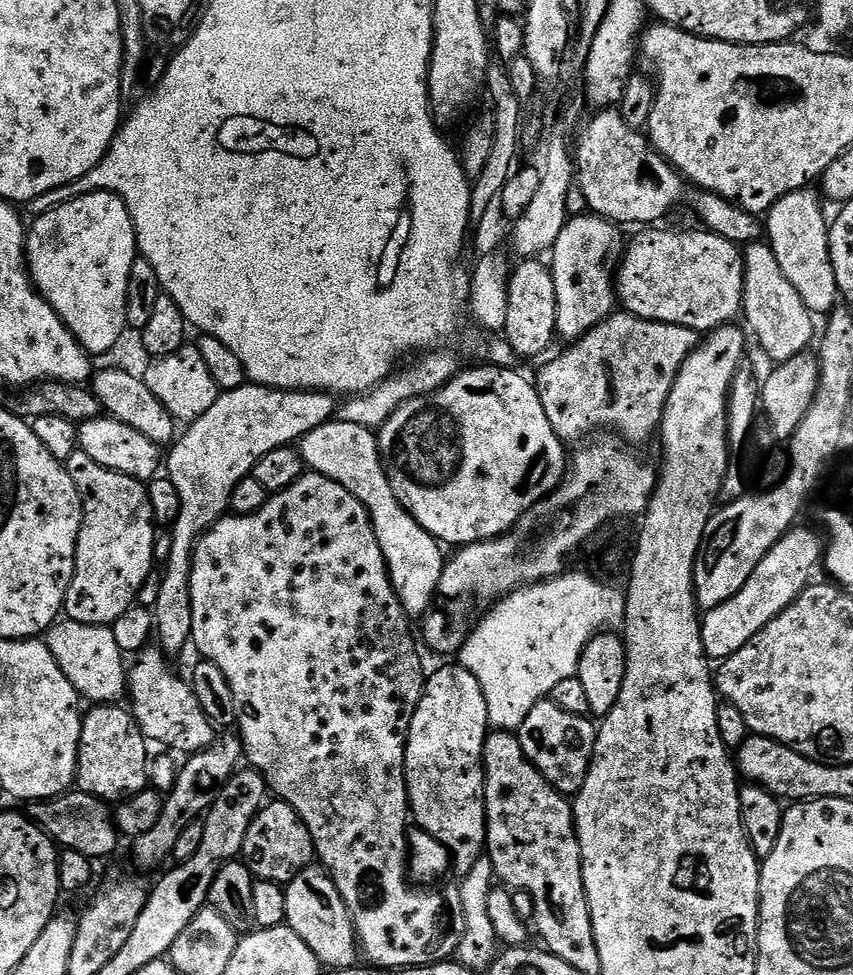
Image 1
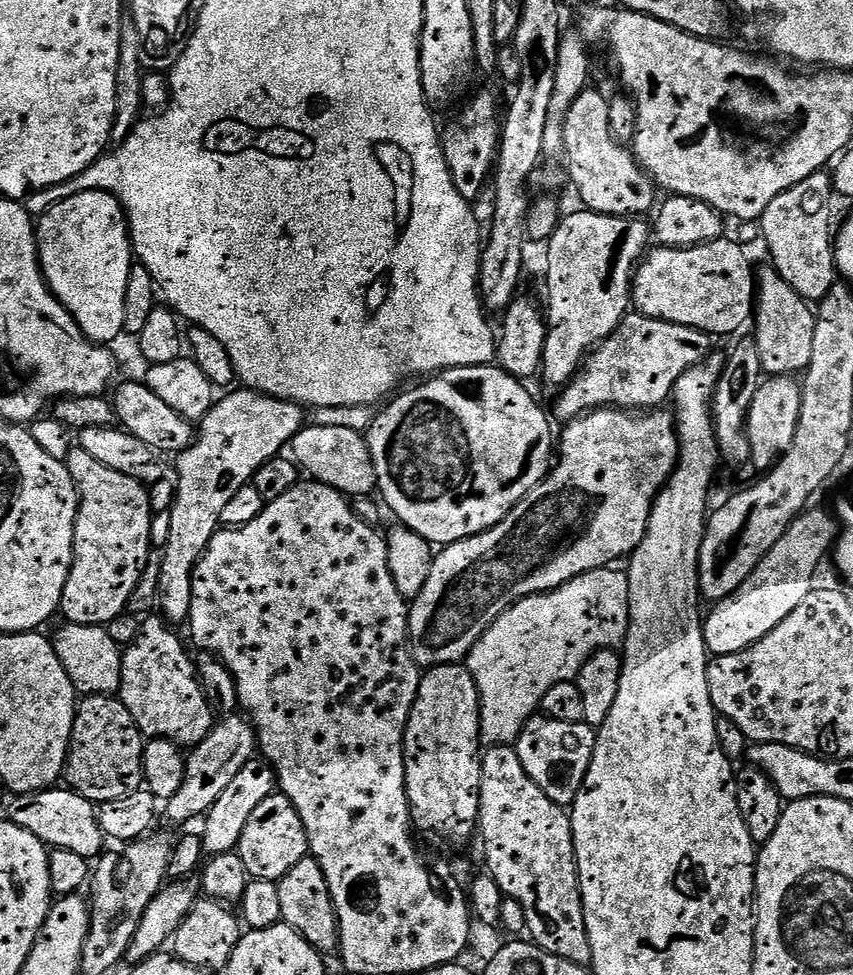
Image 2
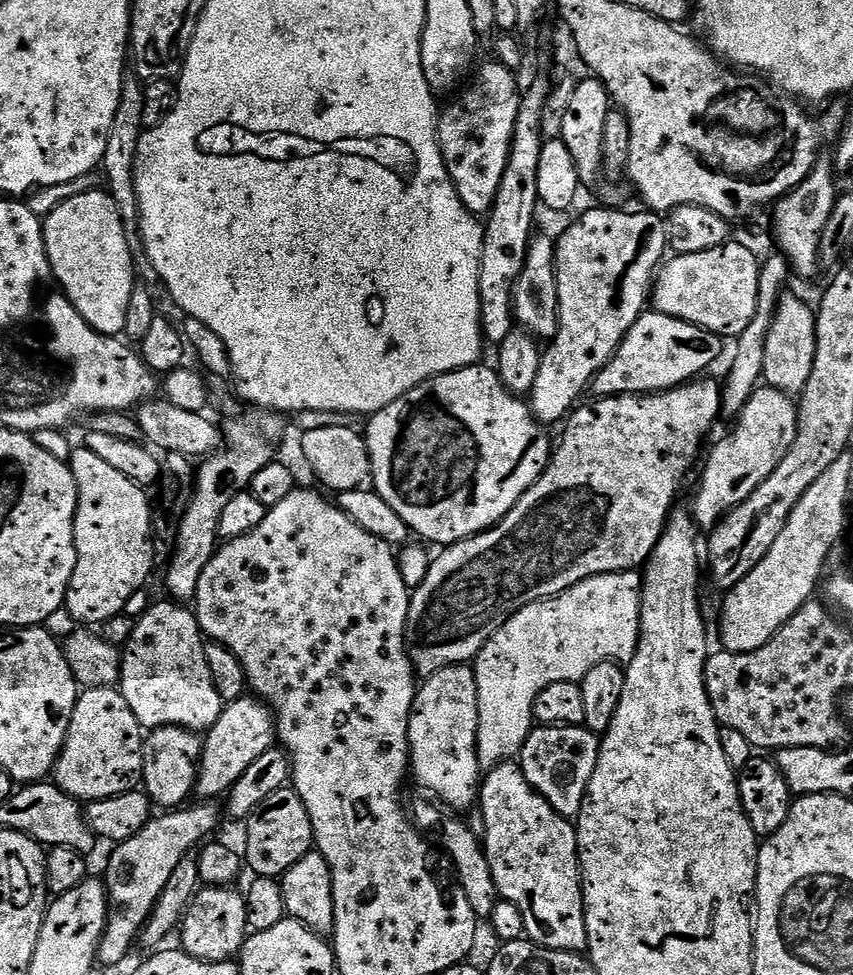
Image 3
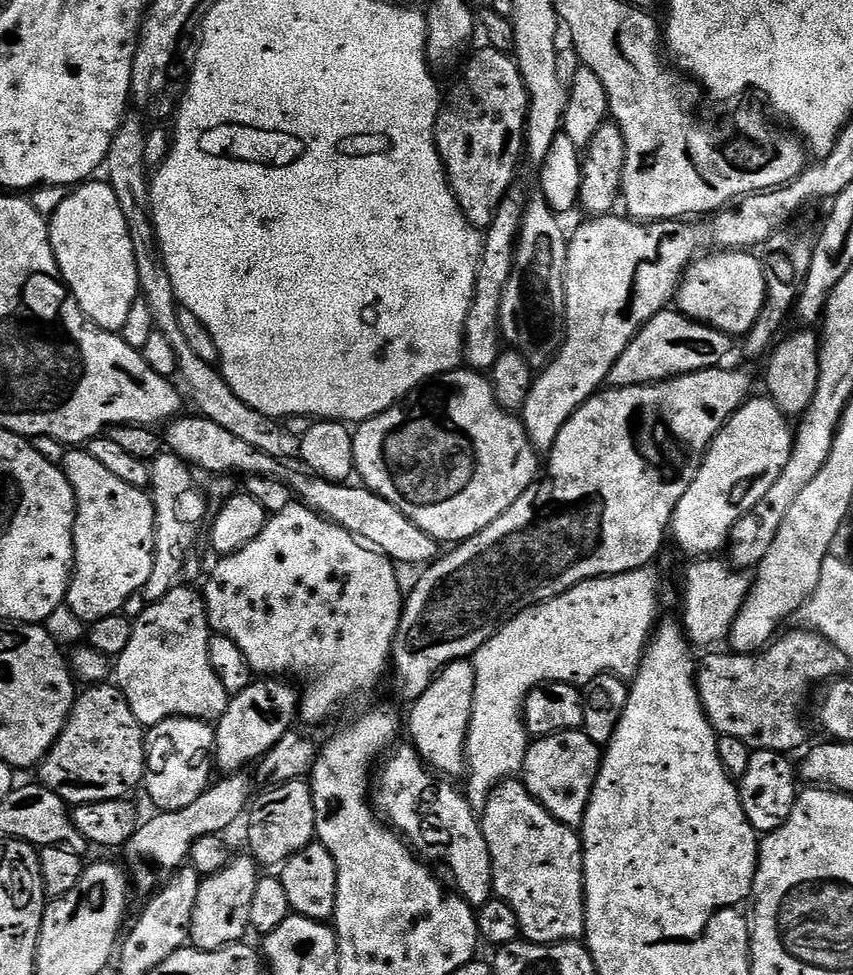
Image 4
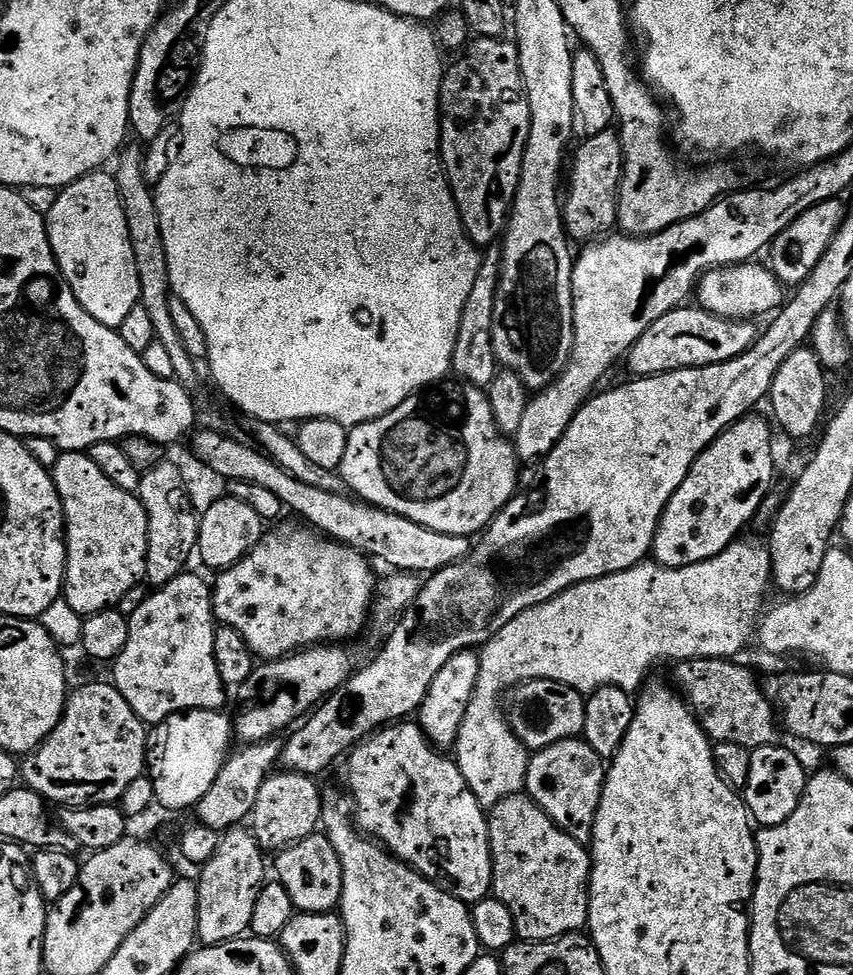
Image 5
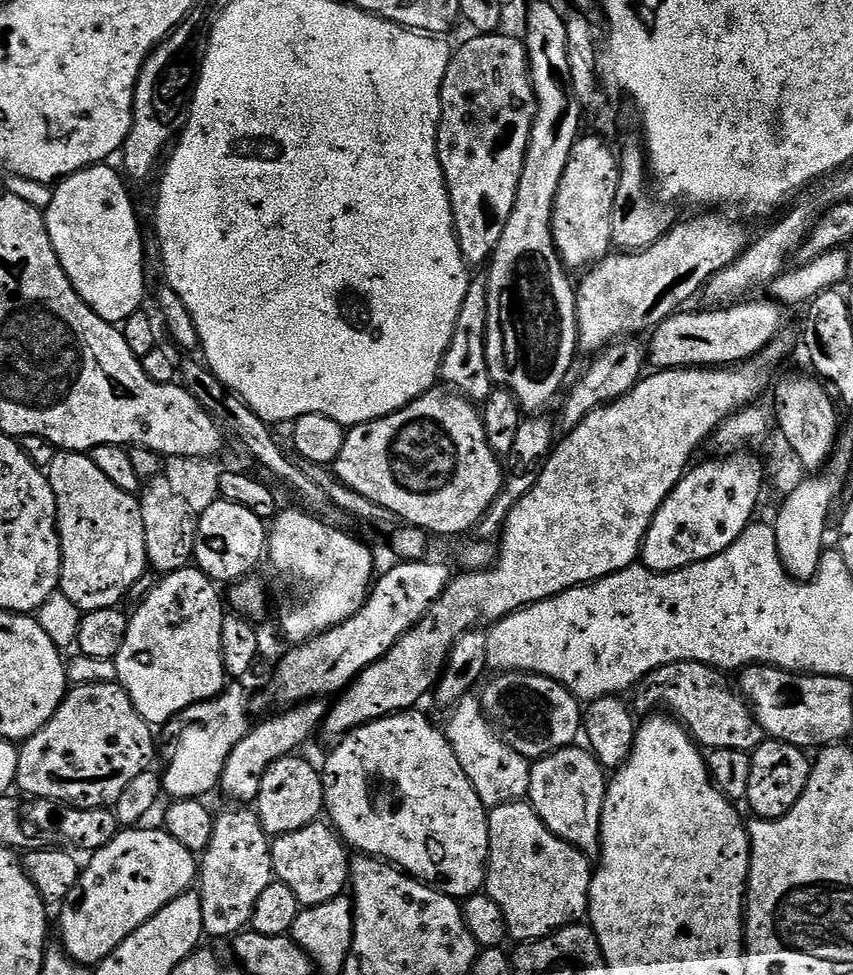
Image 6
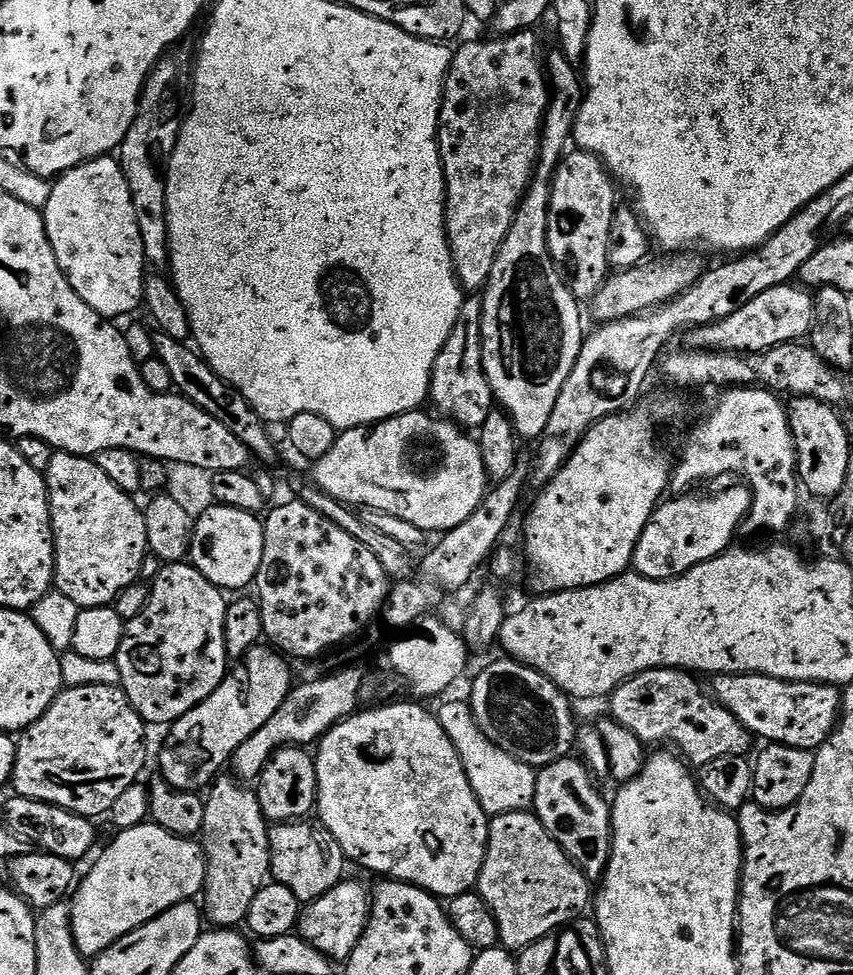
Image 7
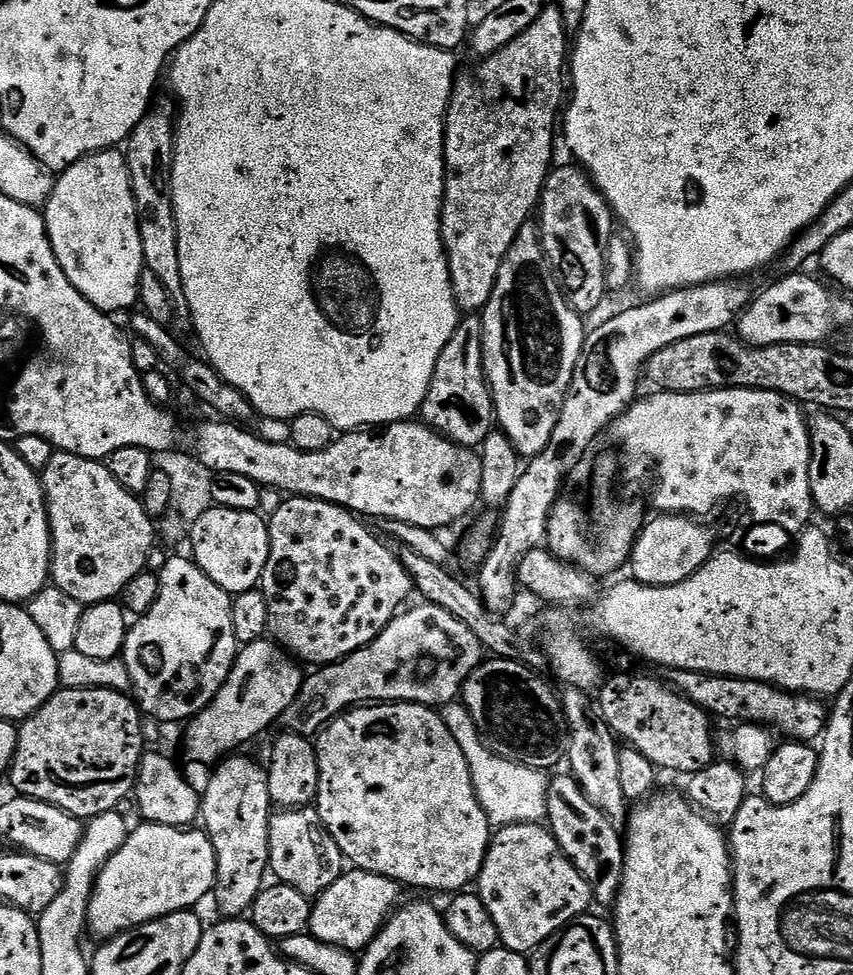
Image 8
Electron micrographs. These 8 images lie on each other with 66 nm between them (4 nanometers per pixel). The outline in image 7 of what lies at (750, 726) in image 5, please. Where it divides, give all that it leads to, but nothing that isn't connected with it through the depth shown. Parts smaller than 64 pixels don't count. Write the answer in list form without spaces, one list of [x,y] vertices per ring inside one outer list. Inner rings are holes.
[[[655,668],[623,680],[610,697],[611,719],[626,726],[626,730],[630,730],[630,734],[637,736],[645,746],[671,746],[692,766],[709,764],[714,762],[714,758],[723,758],[725,754],[748,756],[754,743],[752,733],[746,730],[746,726],[742,726],[742,722],[730,710],[726,710],[726,706],[717,702],[705,689],[703,692],[696,680],[699,679],[683,668]]]

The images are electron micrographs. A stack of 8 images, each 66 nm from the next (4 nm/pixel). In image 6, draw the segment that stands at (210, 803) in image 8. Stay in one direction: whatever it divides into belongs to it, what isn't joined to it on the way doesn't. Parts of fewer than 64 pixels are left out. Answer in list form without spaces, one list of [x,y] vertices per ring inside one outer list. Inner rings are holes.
[[[232,806],[229,812],[217,815],[214,819],[214,834],[210,838],[207,850],[198,860],[198,891],[202,902],[202,926],[205,933],[212,936],[235,937],[251,925],[254,914],[254,902],[266,886],[274,883],[272,870],[272,846],[270,837],[264,831],[255,811],[248,806]]]

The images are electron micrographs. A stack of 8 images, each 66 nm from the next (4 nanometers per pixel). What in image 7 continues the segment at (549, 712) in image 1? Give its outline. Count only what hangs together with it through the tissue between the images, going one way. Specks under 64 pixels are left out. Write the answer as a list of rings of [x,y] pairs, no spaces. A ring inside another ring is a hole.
[[[580,758],[550,762],[536,773],[534,815],[562,846],[562,850],[589,881],[600,882],[612,854],[612,809],[609,801],[596,789],[597,781]]]

